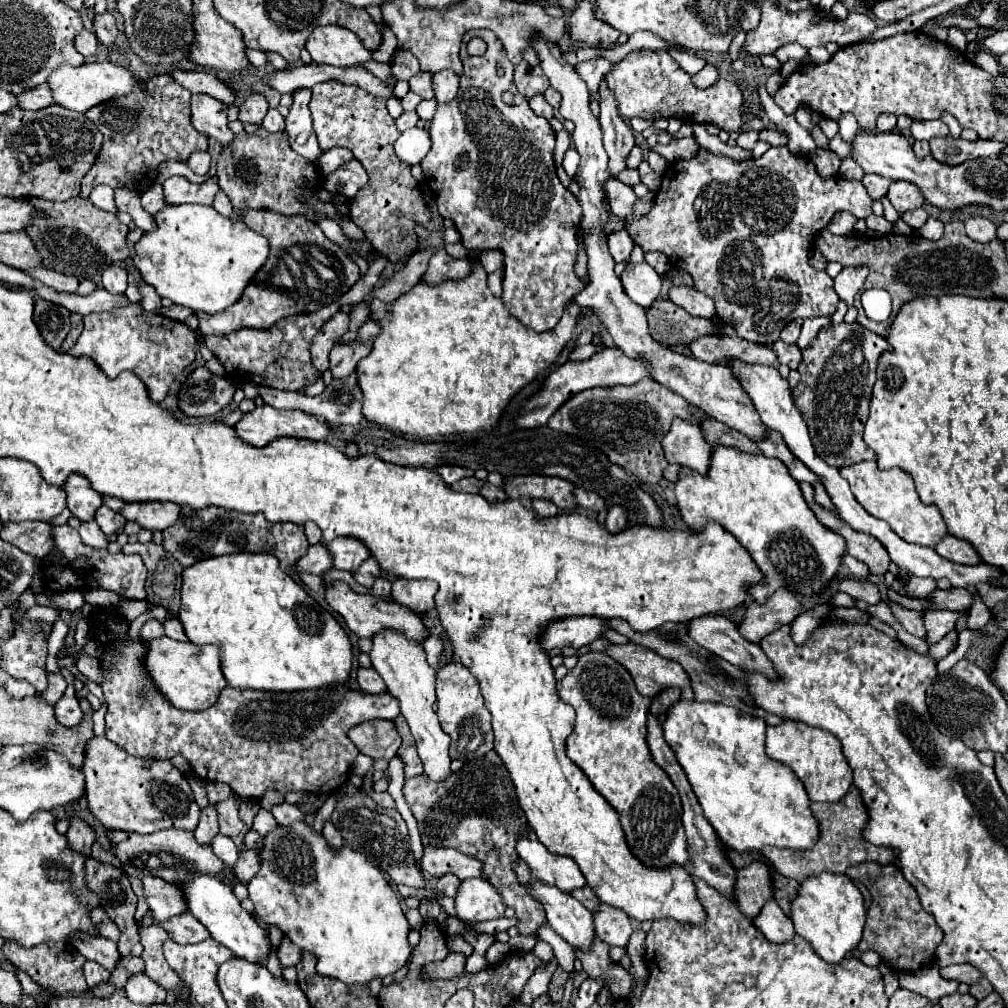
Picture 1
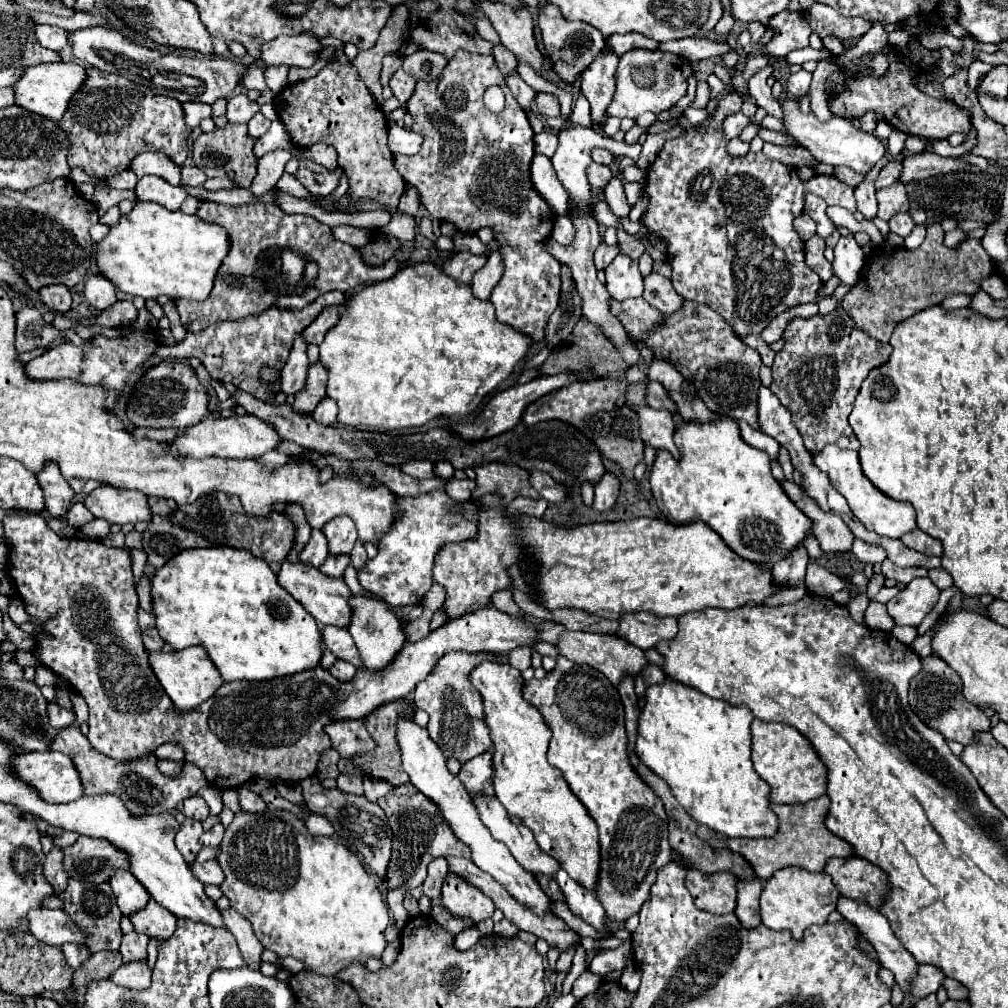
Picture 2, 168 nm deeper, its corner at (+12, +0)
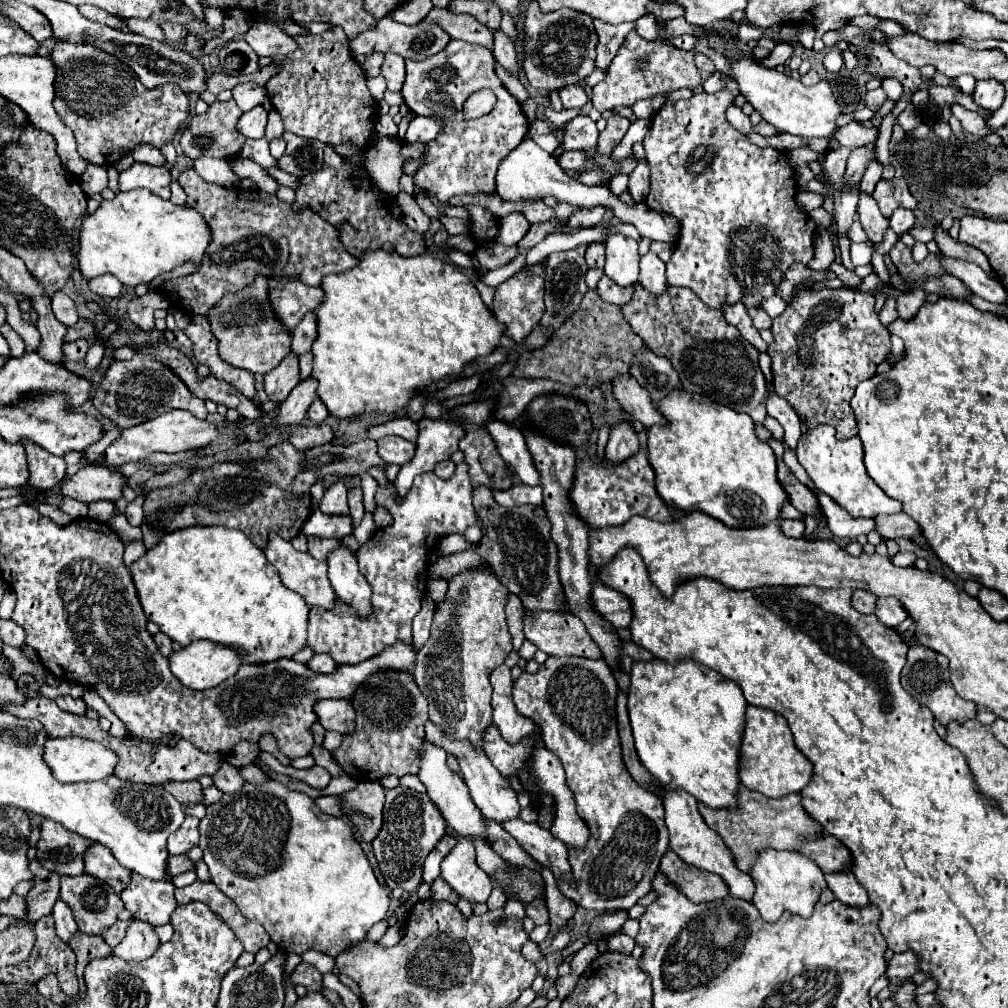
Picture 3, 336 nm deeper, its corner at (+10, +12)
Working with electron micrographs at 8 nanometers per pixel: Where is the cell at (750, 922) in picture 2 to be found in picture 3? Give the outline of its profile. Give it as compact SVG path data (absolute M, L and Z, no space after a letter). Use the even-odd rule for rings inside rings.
M661 784L661 790L663 790L661 800L663 800L663 808L665 808L665 824L667 824L669 834L671 834L669 848L683 862L693 864L697 868L703 868L707 872L719 874L725 880L725 884L729 886L731 896L751 900L751 896L755 892L755 884L753 884L751 876L737 870L737 866L733 862L733 856L731 856L729 848L723 844L721 836L703 822L699 810L697 810L697 800L693 796L689 796L689 792L681 792L681 788L669 788L669 786Z

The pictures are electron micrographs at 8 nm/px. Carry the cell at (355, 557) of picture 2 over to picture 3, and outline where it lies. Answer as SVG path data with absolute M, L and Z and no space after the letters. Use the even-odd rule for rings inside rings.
M359 486L349 488L349 496L347 496L347 500L349 500L349 510L351 510L351 516L353 516L353 524L357 526L357 524L361 522L361 518L363 518L363 512L365 512L365 508L363 508L361 488L359 488Z

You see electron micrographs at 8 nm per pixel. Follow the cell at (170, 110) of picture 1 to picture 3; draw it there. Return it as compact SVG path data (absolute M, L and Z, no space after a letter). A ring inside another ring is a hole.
M57 42L49 58L53 60L53 64L57 64L57 96L53 100L53 106L63 124L73 130L77 138L77 152L91 164L111 166L139 144L161 146L163 142L171 142L179 126L189 118L189 102L179 86L169 83L155 90L147 90L131 68L121 64L115 56L101 52L101 48L93 48L91 44Z

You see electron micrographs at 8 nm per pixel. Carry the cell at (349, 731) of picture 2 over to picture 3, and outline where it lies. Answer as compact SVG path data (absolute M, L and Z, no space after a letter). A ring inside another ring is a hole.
M317 700L315 714L325 730L351 734L355 730L355 710L349 700Z

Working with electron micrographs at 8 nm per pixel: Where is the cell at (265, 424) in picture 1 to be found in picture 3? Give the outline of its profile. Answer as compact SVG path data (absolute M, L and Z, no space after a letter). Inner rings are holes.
M171 410L163 416L157 416L155 420L147 420L139 426L125 428L121 436L111 446L107 446L105 460L109 466L123 466L151 452L185 452L191 448L203 448L209 442L213 442L217 436L219 432L209 420L199 420L191 412L185 412L185 410Z

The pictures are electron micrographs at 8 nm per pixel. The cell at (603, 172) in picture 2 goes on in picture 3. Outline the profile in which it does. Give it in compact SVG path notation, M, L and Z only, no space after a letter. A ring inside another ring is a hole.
M563 152L557 162L565 168L565 172L577 172L587 166L587 156L583 152Z

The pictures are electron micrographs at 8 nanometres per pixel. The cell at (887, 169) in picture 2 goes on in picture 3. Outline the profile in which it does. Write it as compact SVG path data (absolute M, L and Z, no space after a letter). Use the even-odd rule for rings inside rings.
M871 162L869 164L869 168L865 170L865 176L863 176L861 184L859 184L861 192L869 192L869 194L873 192L875 184L881 180L881 170L883 170L883 164L881 162Z

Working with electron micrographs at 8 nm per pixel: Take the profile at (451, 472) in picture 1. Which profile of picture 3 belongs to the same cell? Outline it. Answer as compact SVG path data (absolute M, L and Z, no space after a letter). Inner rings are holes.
M385 436L377 440L377 454L385 464L399 464L403 466L415 454L415 444L407 442L401 436Z

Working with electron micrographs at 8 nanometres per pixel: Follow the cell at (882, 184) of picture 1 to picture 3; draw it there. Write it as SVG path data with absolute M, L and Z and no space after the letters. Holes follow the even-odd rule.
M861 194L857 212L859 212L859 220L861 220L863 230L867 232L869 240L871 240L873 244L879 244L879 242L883 240L887 228L889 228L889 220L883 218L883 214L879 212L877 202L873 200L873 196Z

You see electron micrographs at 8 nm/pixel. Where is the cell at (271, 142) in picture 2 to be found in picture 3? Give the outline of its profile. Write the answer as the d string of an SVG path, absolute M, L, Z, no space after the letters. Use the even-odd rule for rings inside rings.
M259 138L259 140L245 140L241 152L241 158L249 158L253 162L257 162L263 168L275 166L275 158L269 154L269 140L267 138Z

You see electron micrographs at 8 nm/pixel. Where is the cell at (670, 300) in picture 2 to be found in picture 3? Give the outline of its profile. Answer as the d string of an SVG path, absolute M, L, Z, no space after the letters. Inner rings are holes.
M647 252L641 256L639 262L639 282L651 292L651 294L663 294L667 286L667 276L665 276L665 262L661 262L653 252Z

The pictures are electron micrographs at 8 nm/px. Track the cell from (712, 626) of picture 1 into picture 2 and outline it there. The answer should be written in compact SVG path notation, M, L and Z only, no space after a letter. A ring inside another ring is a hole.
M637 612L621 618L617 634L647 650L659 642L671 642L679 634L679 622L677 618L655 618L649 612Z

